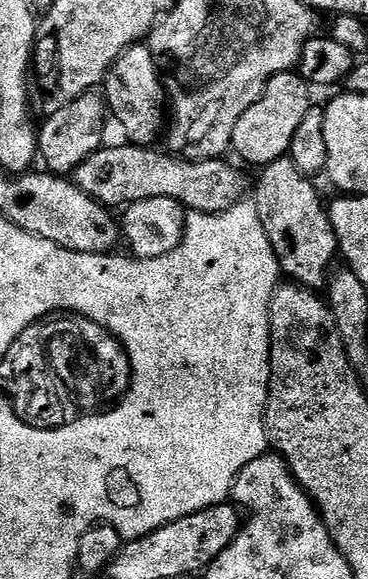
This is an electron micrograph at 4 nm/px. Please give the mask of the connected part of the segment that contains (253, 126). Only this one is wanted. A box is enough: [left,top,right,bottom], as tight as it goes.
[230,72,312,167]

